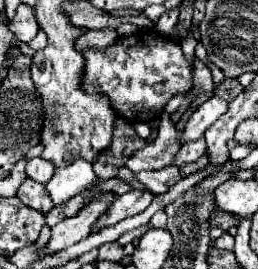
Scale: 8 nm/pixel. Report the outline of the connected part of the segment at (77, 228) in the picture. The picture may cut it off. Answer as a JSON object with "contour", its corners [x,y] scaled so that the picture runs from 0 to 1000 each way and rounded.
{"contour":[[[446,717],[391,725],[384,740],[345,755],[329,777],[314,777],[291,807],[244,814],[213,844],[198,844],[198,888],[182,896],[182,933],[221,941],[221,933],[329,888],[345,874],[345,859],[353,859],[353,836],[376,822],[376,807],[407,777],[422,777],[422,762],[438,762],[446,732],[453,732]]]}

